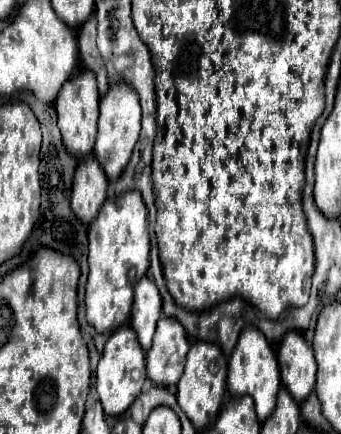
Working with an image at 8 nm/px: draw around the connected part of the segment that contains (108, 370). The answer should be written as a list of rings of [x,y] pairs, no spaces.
[[[120,326],[118,330],[112,332],[110,340],[106,342],[102,358],[98,362],[98,370],[96,370],[96,392],[104,406],[104,412],[110,416],[124,414],[130,408],[130,404],[136,400],[136,396],[140,394],[144,380],[146,380],[144,350],[138,344],[136,332],[130,326]]]

